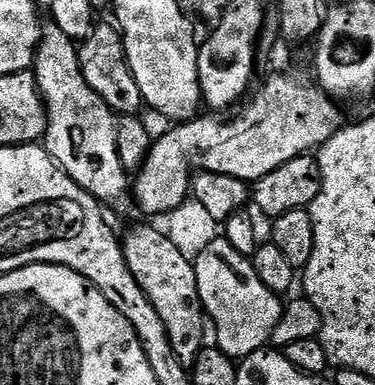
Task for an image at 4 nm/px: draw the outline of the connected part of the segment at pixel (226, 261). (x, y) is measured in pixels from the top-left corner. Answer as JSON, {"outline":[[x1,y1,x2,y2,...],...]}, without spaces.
{"outline":[[225,238,205,246,193,261,199,300,203,311,215,323,215,340,220,352,242,358,268,347,277,322,281,322,284,301,261,278,246,255,239,253]]}

